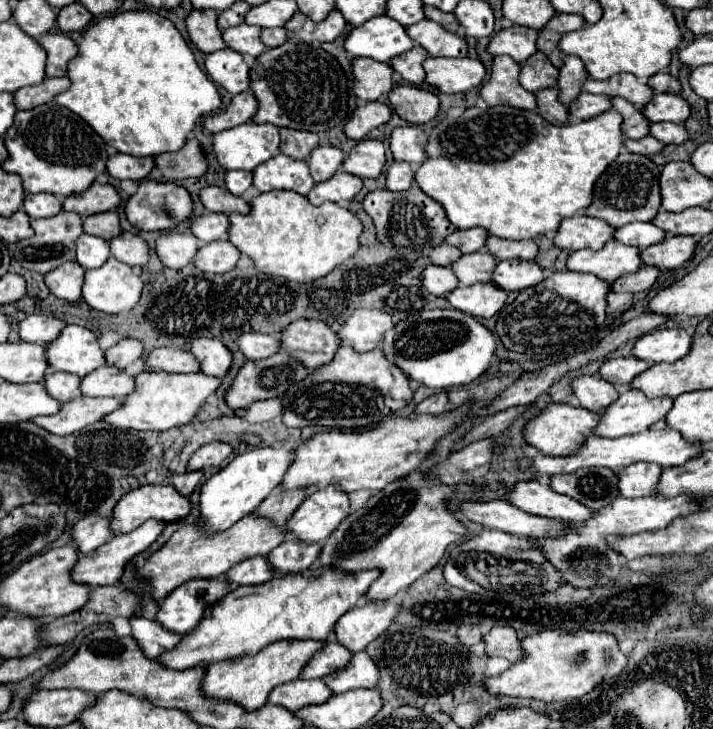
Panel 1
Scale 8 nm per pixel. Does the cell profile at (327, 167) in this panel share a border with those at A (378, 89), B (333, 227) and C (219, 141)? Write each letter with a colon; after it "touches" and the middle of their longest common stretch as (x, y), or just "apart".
A: apart
B: apart
C: apart

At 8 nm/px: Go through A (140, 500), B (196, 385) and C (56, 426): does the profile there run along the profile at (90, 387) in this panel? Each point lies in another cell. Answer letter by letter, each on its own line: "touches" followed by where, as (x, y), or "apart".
A: apart
B: touches (134, 389)
C: touches (103, 396)

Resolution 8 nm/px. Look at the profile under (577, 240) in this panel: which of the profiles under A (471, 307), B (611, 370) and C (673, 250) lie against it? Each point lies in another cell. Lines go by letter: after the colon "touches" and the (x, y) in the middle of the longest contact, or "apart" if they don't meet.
A: apart
B: apart
C: apart

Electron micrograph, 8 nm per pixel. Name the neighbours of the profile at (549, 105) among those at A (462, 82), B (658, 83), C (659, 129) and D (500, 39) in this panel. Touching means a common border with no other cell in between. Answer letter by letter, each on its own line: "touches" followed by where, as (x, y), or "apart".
A: apart
B: apart
C: apart
D: apart

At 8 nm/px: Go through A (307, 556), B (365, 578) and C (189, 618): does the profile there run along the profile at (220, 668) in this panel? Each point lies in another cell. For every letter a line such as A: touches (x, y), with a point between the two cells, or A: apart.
A: apart
B: touches (264, 647)
C: apart

